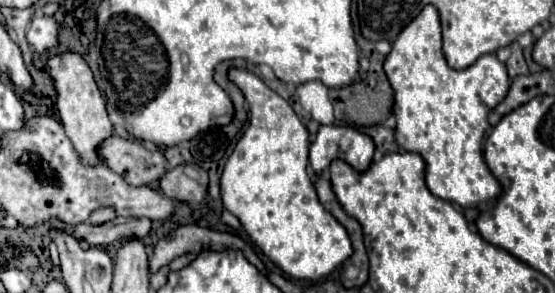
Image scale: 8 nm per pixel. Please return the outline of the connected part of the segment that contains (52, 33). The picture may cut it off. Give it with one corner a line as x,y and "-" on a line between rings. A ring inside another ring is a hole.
36,17
30,23
26,39
36,49
36,53
42,55
44,51
52,51
54,47
58,47
58,33
60,25
54,17

